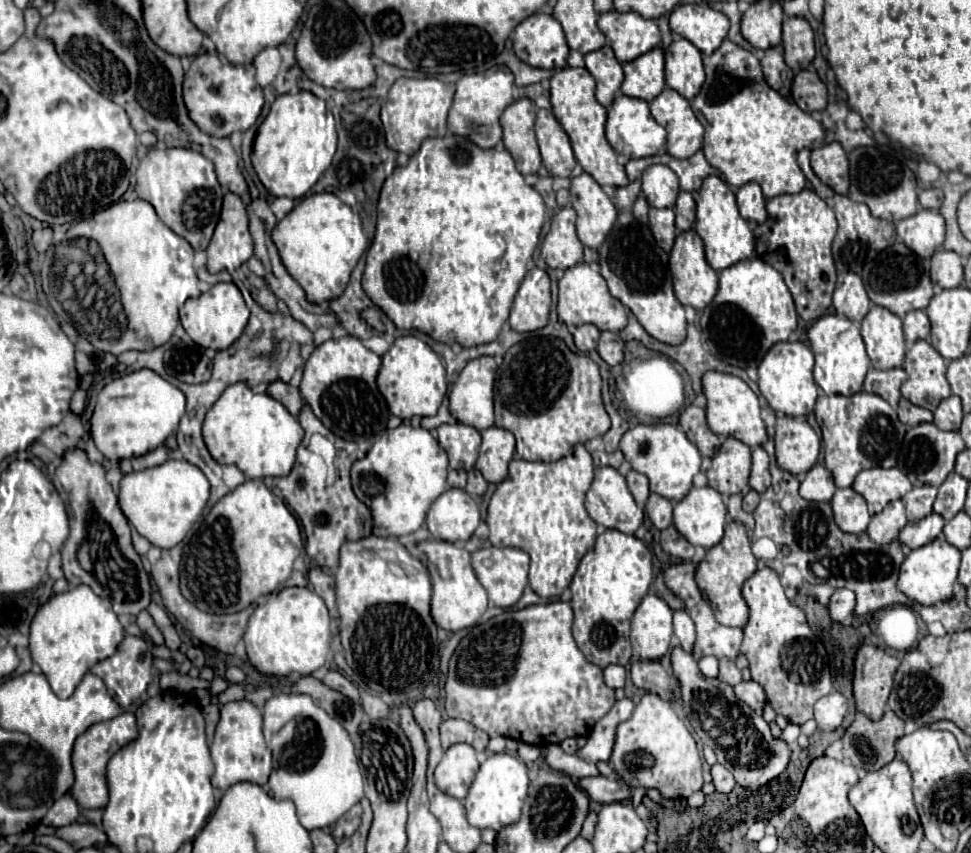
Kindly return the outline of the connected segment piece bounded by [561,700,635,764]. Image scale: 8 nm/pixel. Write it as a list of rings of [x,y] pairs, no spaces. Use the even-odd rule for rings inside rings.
[[[619,700],[615,702],[615,706],[593,726],[587,744],[581,750],[575,750],[575,746],[571,746],[571,740],[561,742],[561,748],[567,754],[575,754],[579,758],[583,758],[585,762],[607,762],[611,752],[613,752],[613,744],[615,744],[615,730],[621,722],[629,720],[633,714],[635,704],[631,700]]]

